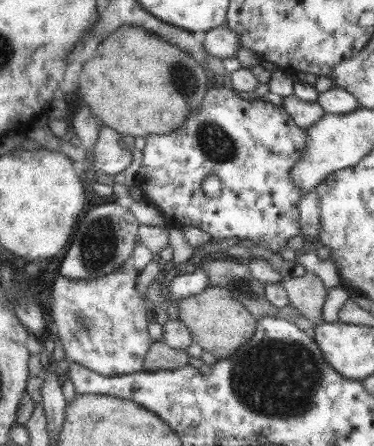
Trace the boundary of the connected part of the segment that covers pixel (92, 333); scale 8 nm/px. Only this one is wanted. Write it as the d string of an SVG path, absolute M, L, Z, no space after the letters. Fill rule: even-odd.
M130 262L119 266L109 274L97 278L70 279L59 275L51 287L52 300L50 314L51 328L61 342L68 362L84 366L101 376L116 377L142 370L145 353L152 342L147 332L149 322L149 304L145 294L136 289L139 270L134 270Z

